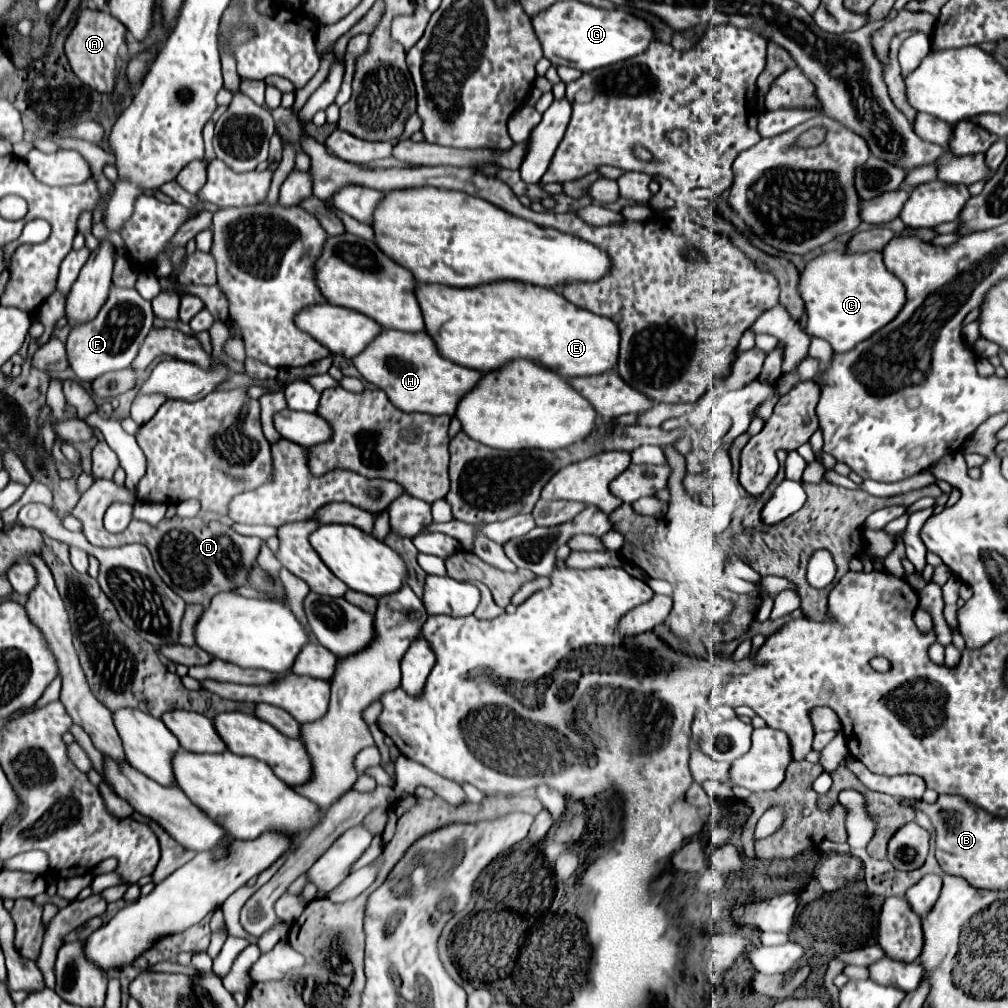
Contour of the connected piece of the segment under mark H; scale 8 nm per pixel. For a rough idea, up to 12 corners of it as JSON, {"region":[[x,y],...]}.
{"region":[[382,331],[356,369],[406,413],[456,415],[482,373]]}

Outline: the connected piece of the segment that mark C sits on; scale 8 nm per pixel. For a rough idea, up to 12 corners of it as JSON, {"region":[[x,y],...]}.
{"region":[[882,253],[800,273],[808,335],[846,353],[906,303]]}

